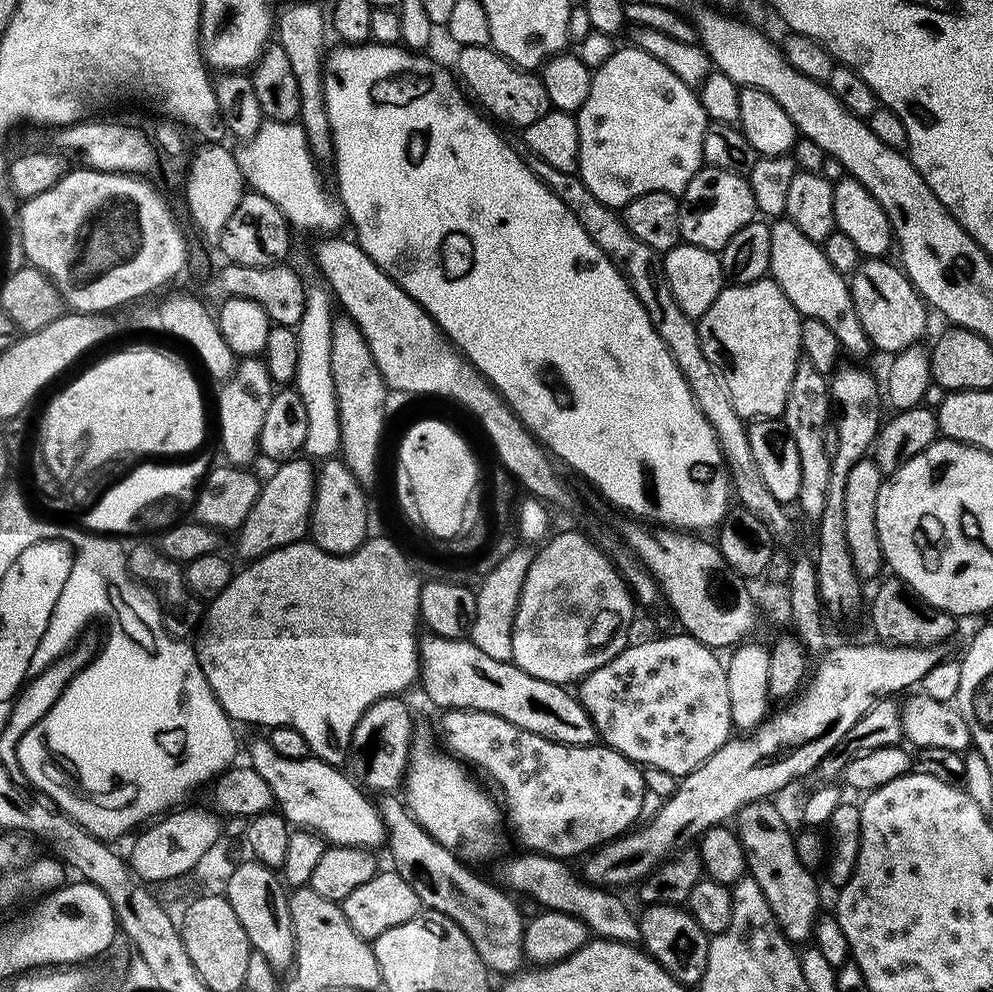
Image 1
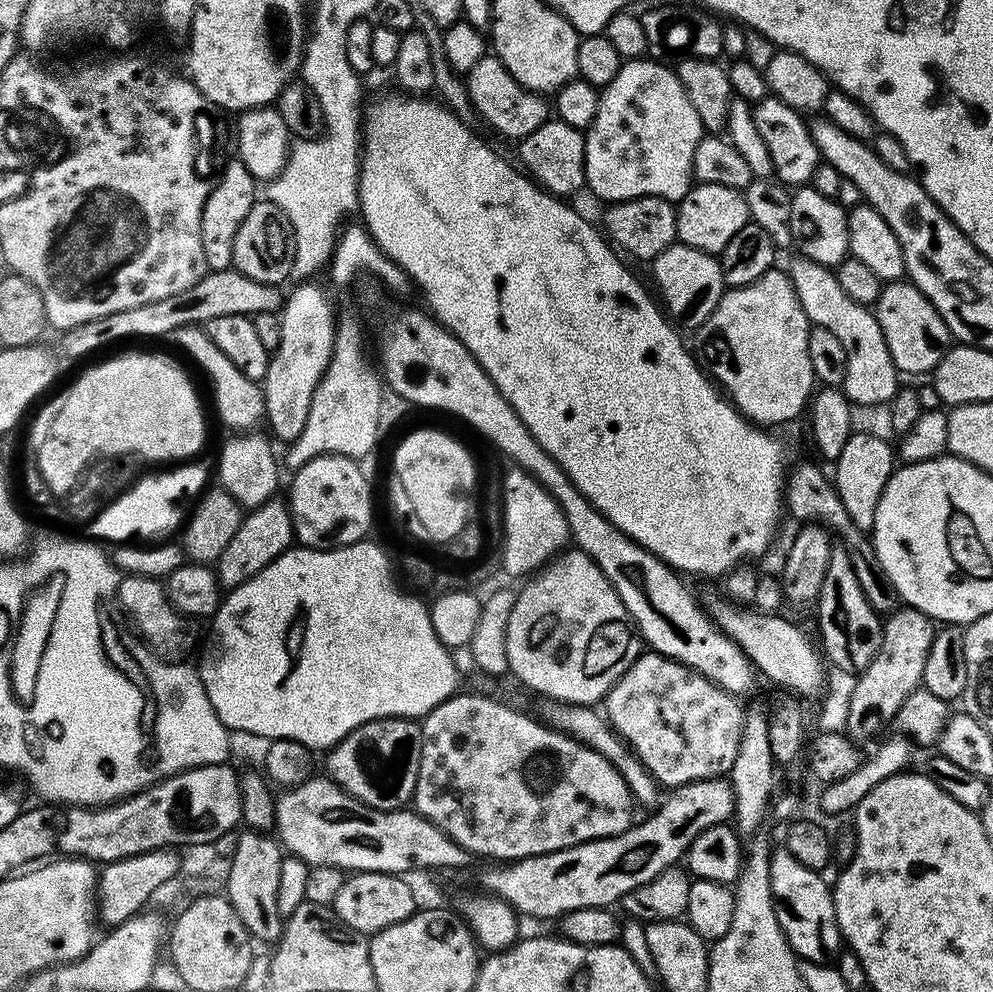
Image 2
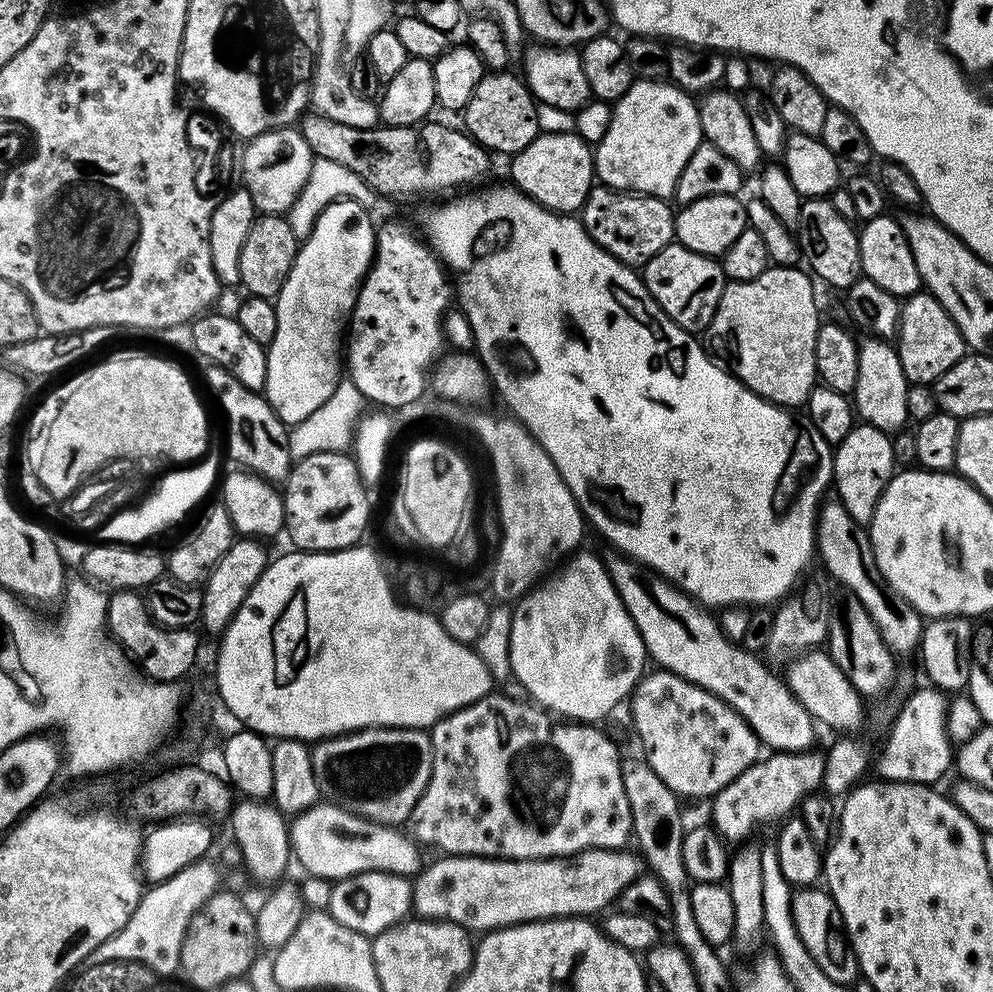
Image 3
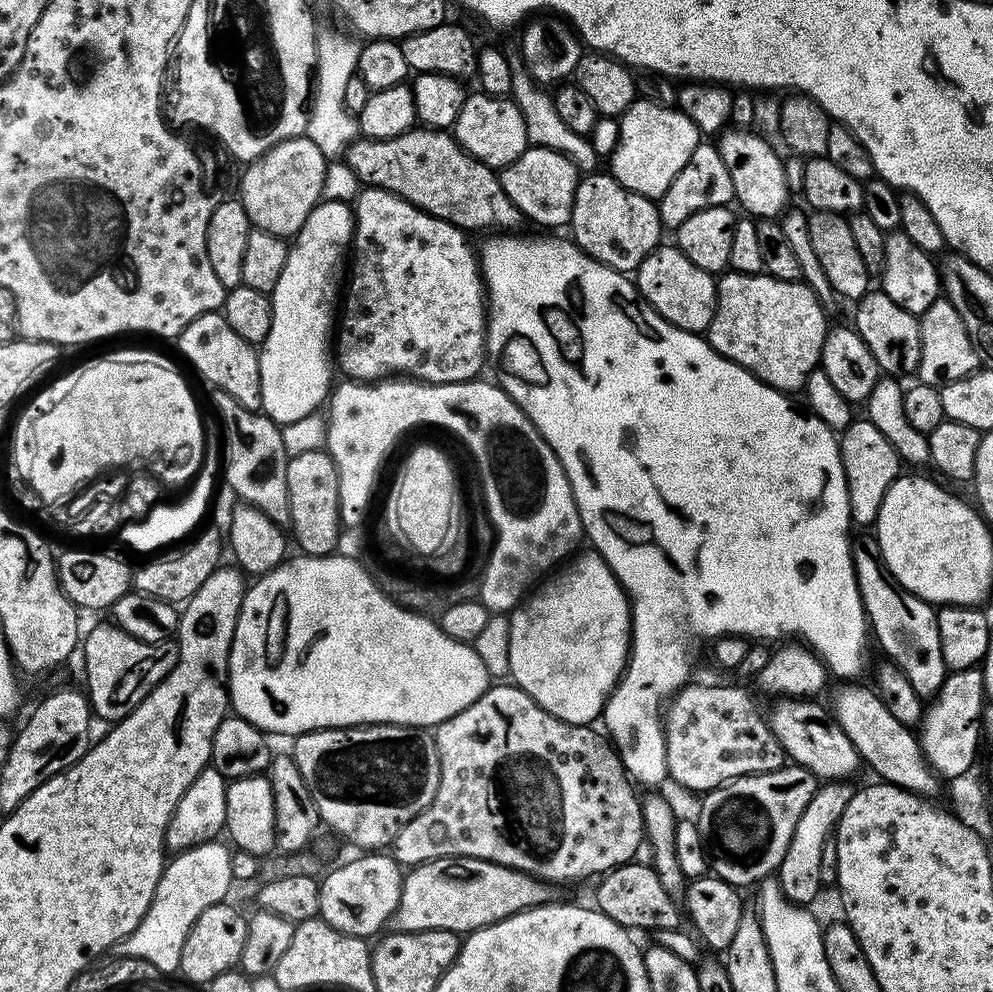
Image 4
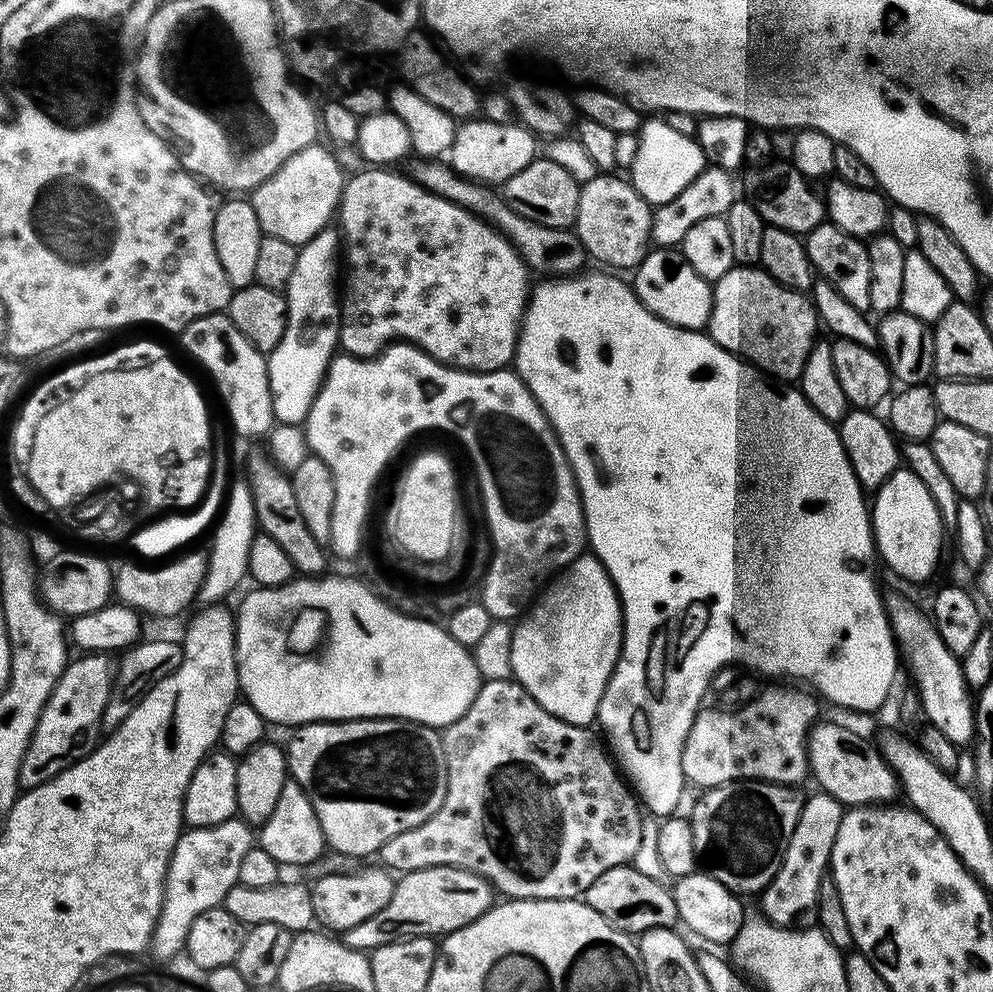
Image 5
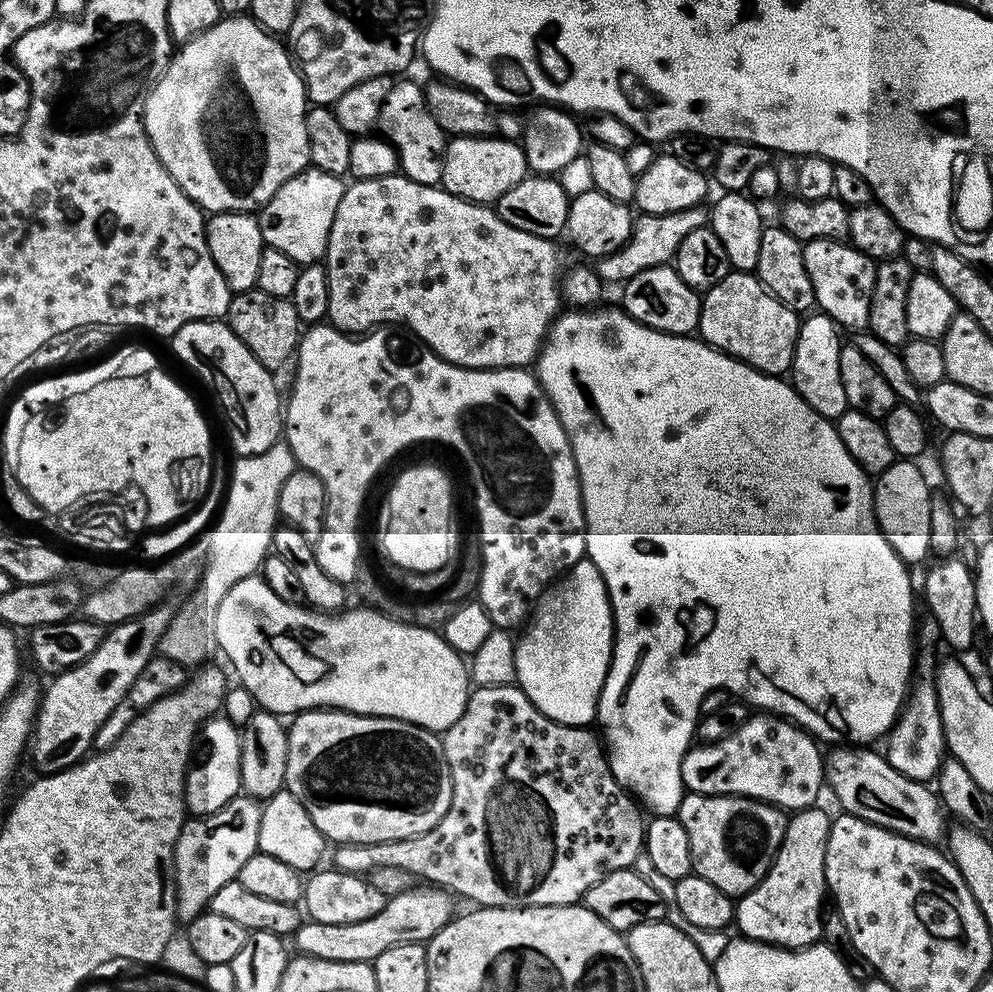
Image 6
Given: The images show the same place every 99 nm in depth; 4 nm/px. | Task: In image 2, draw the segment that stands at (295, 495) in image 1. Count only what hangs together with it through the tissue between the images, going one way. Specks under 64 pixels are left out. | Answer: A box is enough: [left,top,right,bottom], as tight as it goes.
[214,498,293,589]

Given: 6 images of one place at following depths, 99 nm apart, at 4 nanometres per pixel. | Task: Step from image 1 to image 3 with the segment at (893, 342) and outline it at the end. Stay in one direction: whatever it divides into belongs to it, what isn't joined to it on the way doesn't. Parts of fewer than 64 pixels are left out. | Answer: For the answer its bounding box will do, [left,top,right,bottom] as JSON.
[898,290,966,385]

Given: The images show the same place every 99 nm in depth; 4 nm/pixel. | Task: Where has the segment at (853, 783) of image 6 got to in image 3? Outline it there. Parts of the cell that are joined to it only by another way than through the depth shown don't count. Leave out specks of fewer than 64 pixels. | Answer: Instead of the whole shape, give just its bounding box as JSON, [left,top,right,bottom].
[606,555,817,752]

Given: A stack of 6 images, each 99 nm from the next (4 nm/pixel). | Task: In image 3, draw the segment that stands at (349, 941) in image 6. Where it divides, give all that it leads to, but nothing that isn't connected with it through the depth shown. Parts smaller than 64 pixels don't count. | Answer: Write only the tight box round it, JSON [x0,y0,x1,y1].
[412,848,646,934]

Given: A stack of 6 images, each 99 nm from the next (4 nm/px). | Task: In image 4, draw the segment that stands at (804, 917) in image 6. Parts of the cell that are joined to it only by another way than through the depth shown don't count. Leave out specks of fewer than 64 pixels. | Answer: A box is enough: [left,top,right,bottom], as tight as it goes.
[778,782,846,906]

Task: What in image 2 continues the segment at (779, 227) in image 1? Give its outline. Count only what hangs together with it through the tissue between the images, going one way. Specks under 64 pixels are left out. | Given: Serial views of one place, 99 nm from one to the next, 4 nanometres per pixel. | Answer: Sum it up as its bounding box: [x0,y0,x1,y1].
[790,258,898,406]

